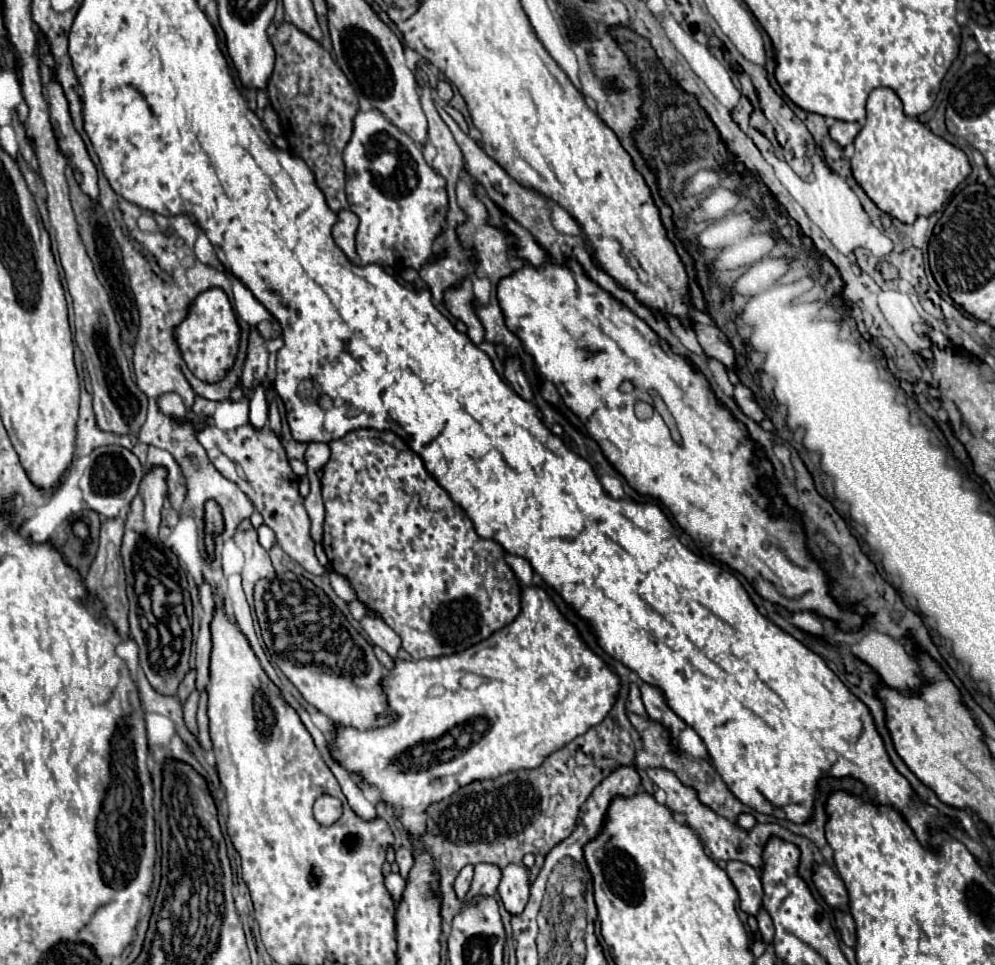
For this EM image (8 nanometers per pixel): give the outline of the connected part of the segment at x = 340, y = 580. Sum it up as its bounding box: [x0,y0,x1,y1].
[327,571,355,601]

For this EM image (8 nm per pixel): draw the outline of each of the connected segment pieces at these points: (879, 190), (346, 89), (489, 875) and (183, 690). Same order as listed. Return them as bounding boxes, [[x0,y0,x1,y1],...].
[[851,87,971,223],[267,21,359,213],[465,863,501,901],[177,670,196,704]]

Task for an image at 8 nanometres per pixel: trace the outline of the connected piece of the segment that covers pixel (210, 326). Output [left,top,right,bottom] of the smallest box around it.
[173,287,241,383]

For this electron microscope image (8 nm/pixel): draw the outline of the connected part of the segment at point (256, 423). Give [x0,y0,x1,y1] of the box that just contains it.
[249,385,267,429]

